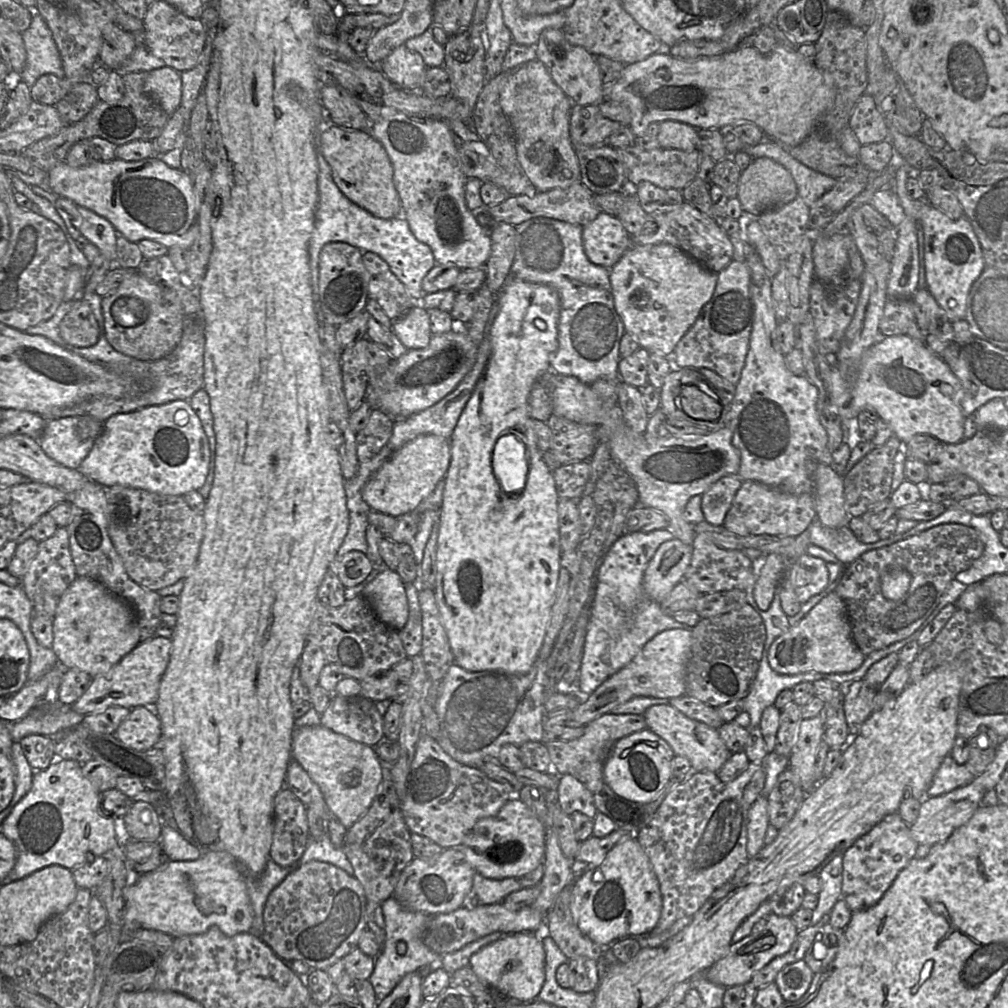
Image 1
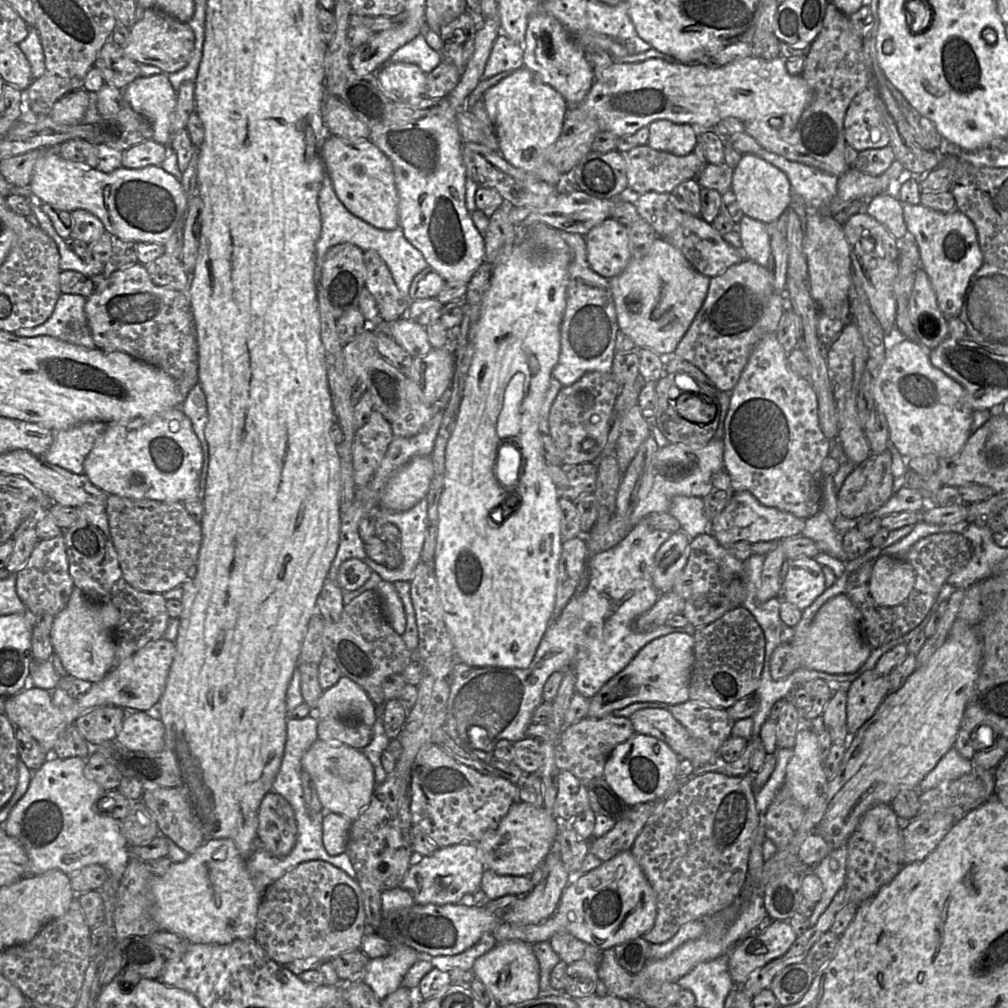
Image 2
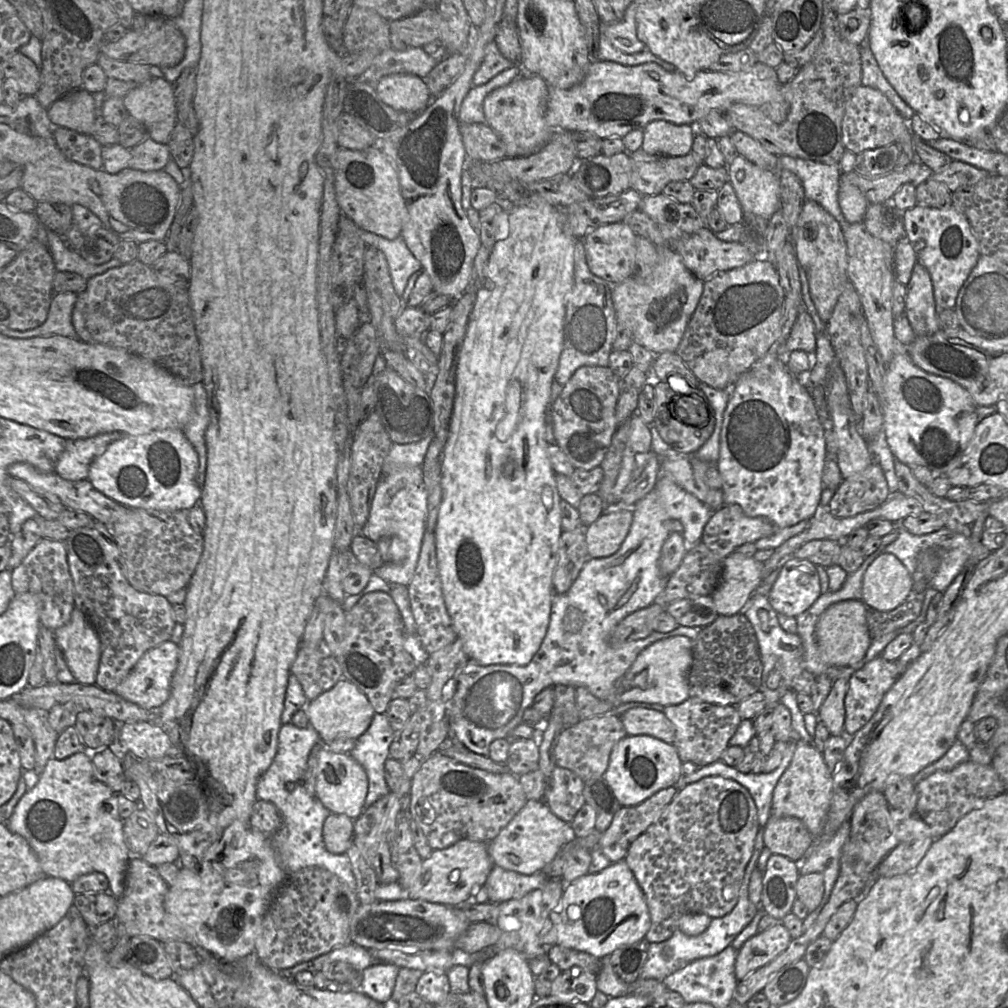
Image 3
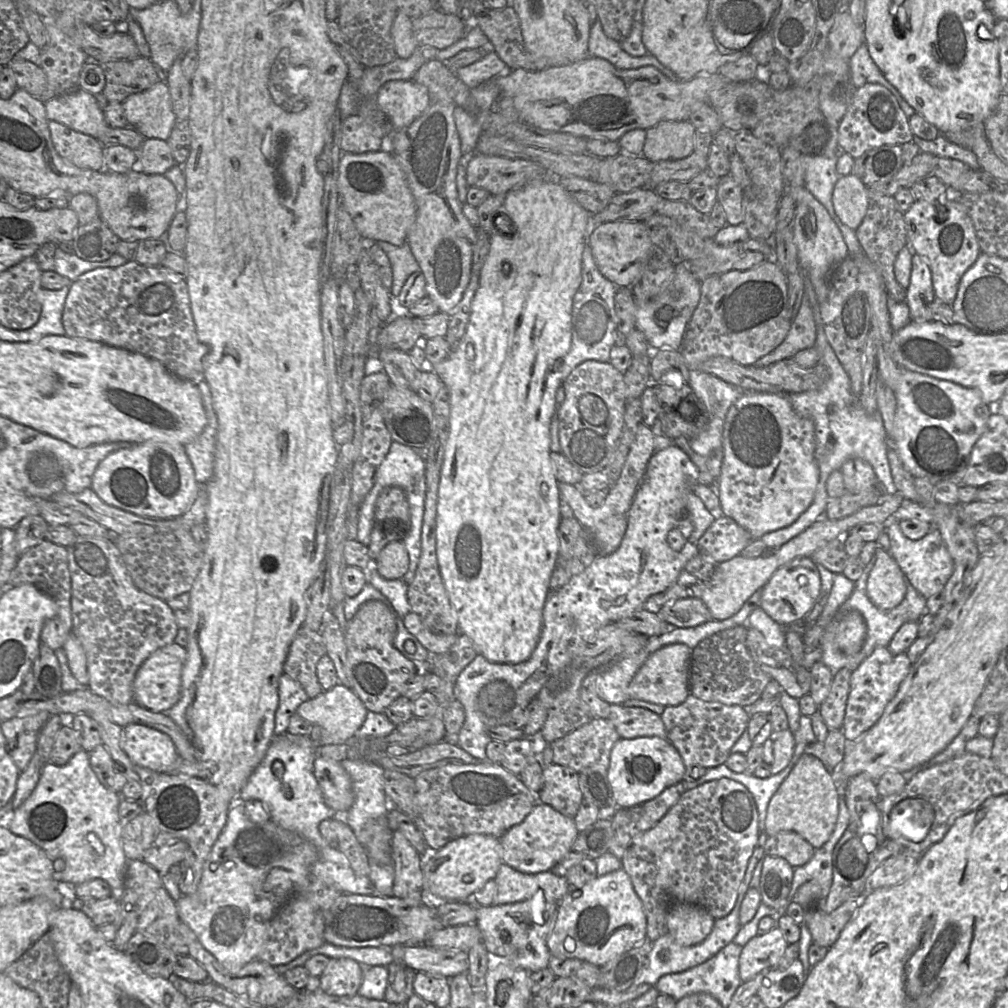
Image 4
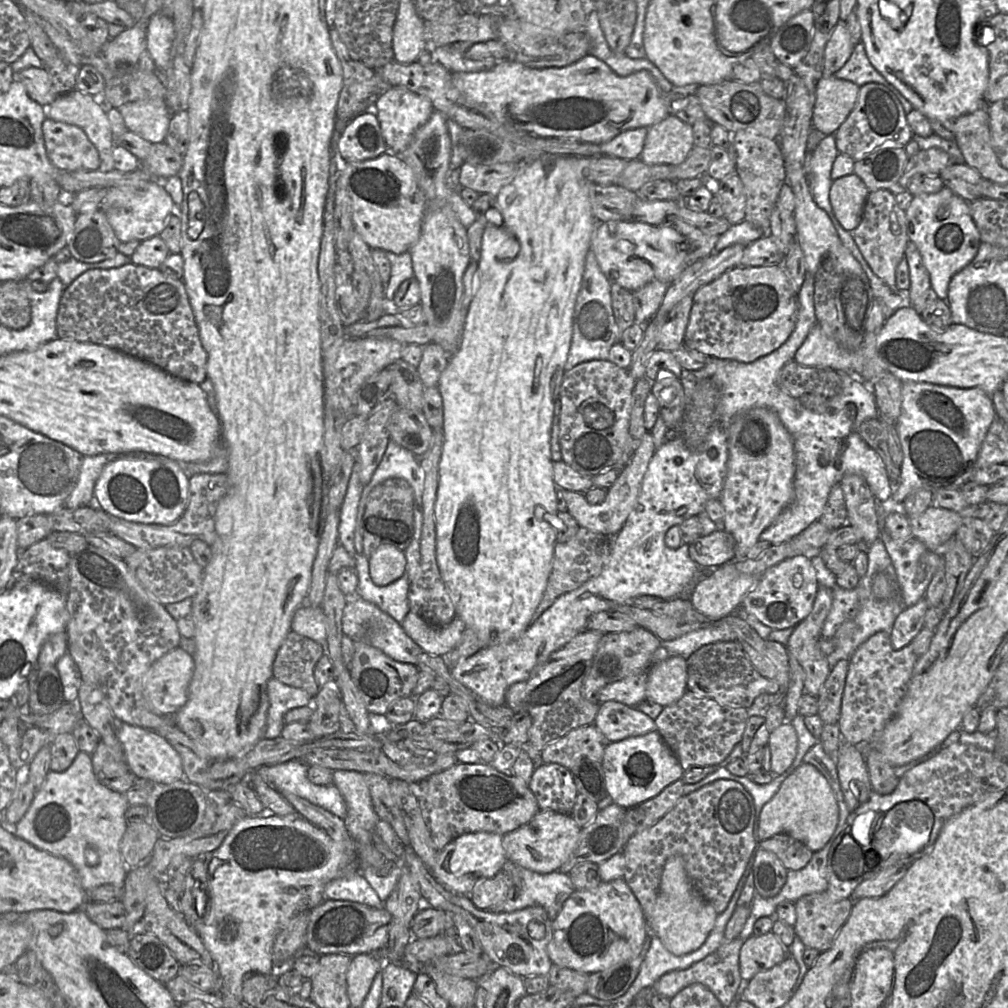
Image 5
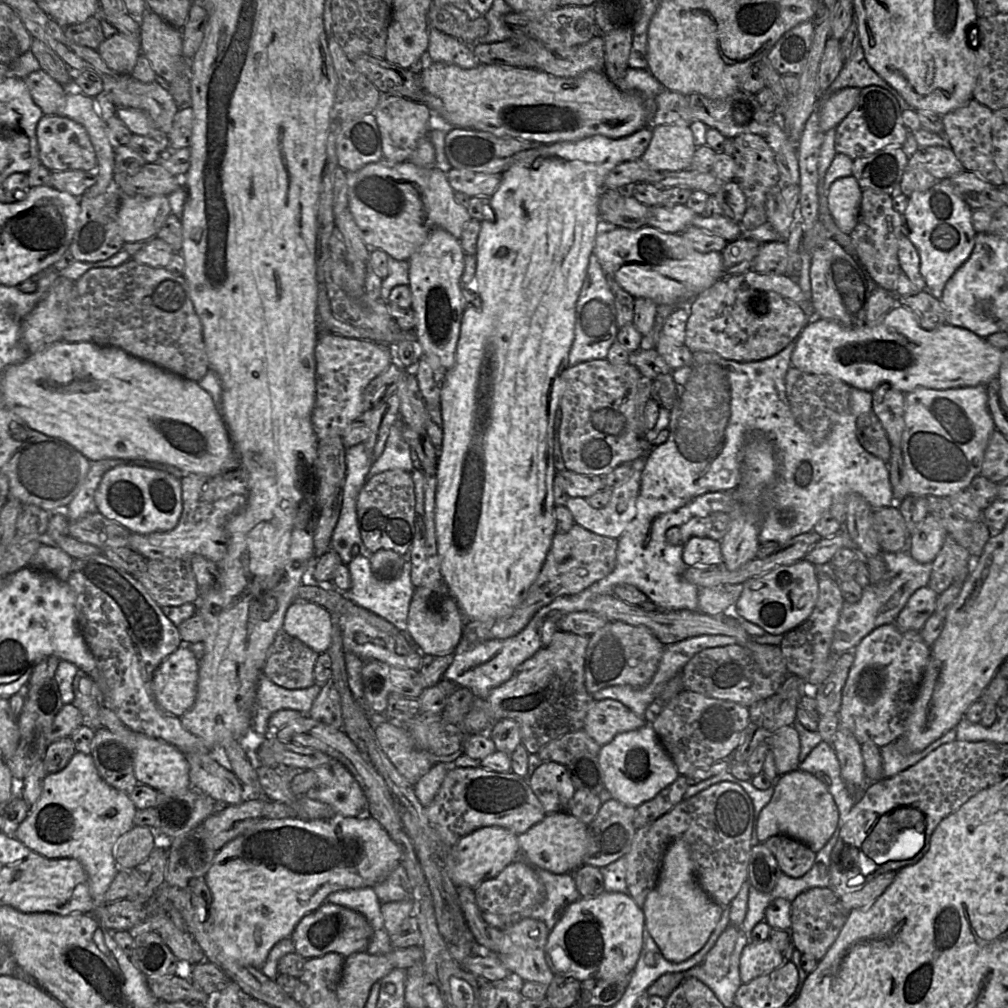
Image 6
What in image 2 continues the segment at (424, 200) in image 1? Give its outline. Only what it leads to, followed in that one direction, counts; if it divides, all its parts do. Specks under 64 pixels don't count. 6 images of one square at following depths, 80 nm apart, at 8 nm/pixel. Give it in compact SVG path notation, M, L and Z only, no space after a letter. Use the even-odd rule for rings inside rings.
M484 17L482 26L477 30L474 44L474 52L471 58L468 61L468 64L460 75L459 81L456 87L445 97L441 98L436 106L431 110L429 114L424 116L421 119L416 120L415 122L403 123L403 124L393 124L387 128L382 129L373 129L370 132L369 138L371 141L387 156L390 160L395 176L395 185L399 197L399 226L402 228L403 233L406 239L417 248L424 256L428 266L435 270L446 282L452 281L462 281L468 283L472 278L473 274L477 271L480 265L485 261L485 241L484 236L473 223L471 218L471 213L467 210L465 205L465 182L466 182L466 167L462 157L462 138L458 130L456 115L461 110L464 110L466 100L470 93L475 89L477 84L483 80L482 75L485 69L485 65L489 58L492 46L494 41L501 35L503 32L501 30L500 17Z

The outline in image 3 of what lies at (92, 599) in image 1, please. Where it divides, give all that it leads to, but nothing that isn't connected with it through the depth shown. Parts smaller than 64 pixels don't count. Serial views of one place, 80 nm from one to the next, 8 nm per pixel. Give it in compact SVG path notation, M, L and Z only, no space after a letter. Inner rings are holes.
M74 607L69 621L54 630L53 635L75 680L79 684L95 684L101 643L86 615Z

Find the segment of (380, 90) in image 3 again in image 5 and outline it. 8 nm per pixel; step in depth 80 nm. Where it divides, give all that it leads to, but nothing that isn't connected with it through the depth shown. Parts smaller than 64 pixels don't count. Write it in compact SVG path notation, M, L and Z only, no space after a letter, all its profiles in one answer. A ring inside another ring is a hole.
M390 87L374 104L374 113L379 120L381 132L388 151L402 153L410 144L418 128L424 125L434 111L430 100L405 87Z

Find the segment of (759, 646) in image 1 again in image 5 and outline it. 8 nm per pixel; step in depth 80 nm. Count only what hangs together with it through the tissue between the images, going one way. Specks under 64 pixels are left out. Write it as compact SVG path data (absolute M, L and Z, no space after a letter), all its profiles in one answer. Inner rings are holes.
M737 641L704 645L686 659L686 666L687 690L722 705L749 708L760 694L775 694L780 689L776 682L759 674Z

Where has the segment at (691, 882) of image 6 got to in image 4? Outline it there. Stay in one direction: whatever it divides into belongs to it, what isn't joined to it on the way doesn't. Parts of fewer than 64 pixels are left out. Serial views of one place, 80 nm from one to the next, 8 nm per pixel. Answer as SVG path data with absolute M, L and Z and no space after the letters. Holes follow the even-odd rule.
M673 903L667 913L667 928L680 946L701 943L712 931L715 918L702 906Z

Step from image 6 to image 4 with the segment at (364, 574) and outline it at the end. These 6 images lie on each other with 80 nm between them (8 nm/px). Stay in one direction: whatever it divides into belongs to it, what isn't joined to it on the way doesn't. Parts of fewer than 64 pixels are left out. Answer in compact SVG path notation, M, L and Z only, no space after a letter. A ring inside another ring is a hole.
M374 561L366 569L362 569L366 576L366 583L371 583L389 601L393 612L404 618L411 612L408 600L409 585L403 579L386 580L378 572Z

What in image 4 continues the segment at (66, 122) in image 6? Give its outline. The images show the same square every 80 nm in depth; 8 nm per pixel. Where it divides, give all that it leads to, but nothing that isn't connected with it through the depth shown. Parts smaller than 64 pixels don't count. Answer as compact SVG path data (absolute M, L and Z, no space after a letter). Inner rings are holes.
M52 120L48 126L53 146L66 162L81 169L103 170L103 145L98 139Z

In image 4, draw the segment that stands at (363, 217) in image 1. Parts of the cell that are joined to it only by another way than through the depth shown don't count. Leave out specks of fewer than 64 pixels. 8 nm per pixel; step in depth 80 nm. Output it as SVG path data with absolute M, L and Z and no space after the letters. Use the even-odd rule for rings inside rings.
M378 241L378 246L387 254L392 267L392 287L390 294L394 300L399 296L406 280L420 270L408 242L395 246L385 241Z

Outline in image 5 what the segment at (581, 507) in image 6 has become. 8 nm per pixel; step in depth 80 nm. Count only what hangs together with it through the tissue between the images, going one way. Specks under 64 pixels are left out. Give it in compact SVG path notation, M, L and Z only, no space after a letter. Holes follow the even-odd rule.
M646 431L639 447L634 451L628 463L619 471L619 476L612 487L606 491L604 502L599 505L591 505L585 499L585 493L564 490L567 512L575 518L580 527L614 537L622 529L636 504L644 474L655 450L652 435Z

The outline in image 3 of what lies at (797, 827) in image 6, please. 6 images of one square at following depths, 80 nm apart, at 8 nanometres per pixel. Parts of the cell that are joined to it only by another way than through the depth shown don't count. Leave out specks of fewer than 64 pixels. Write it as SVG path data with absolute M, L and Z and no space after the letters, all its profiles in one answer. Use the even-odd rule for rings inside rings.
M798 741L790 765L778 780L774 789L771 816L791 816L800 819L813 838L821 836L830 808L833 773L827 768L823 754L811 743Z

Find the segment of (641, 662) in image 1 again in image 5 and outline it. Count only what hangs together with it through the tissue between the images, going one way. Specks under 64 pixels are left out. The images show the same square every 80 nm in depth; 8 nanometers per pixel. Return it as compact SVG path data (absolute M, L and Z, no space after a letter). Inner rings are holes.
M674 656L648 669L646 700L666 707L677 702L687 691L686 659Z

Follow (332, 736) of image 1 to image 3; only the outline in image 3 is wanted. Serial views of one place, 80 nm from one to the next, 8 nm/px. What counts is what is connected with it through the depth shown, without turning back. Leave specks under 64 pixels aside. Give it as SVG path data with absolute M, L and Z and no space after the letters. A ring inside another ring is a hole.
M323 746L317 756L316 796L333 814L356 819L363 811L368 791L368 778L363 767L349 753L337 753Z

